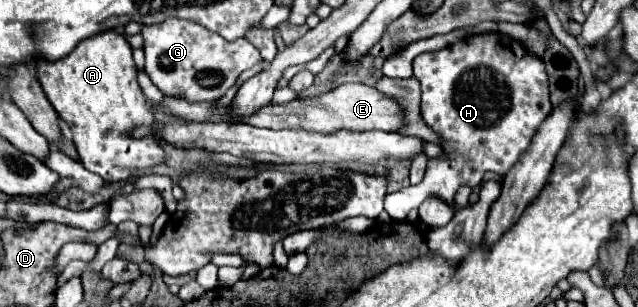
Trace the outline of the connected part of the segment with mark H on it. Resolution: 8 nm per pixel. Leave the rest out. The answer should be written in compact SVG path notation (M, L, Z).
M500 32L466 36L452 46L416 56L414 78L422 90L422 118L438 134L444 156L428 160L426 176L418 186L386 196L384 206L392 220L406 220L408 212L428 196L438 196L456 208L454 194L462 184L478 186L486 172L504 176L552 110L542 60Z

